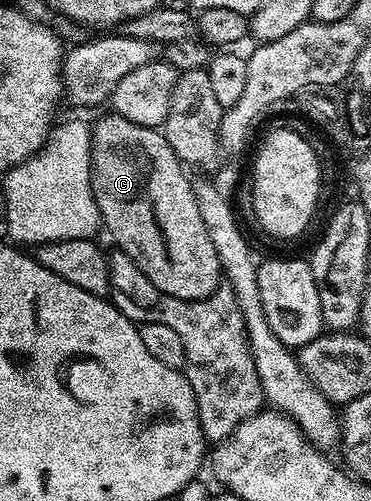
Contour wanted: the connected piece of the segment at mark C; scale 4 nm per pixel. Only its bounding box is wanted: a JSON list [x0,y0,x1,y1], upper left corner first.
[92,112,222,302]

